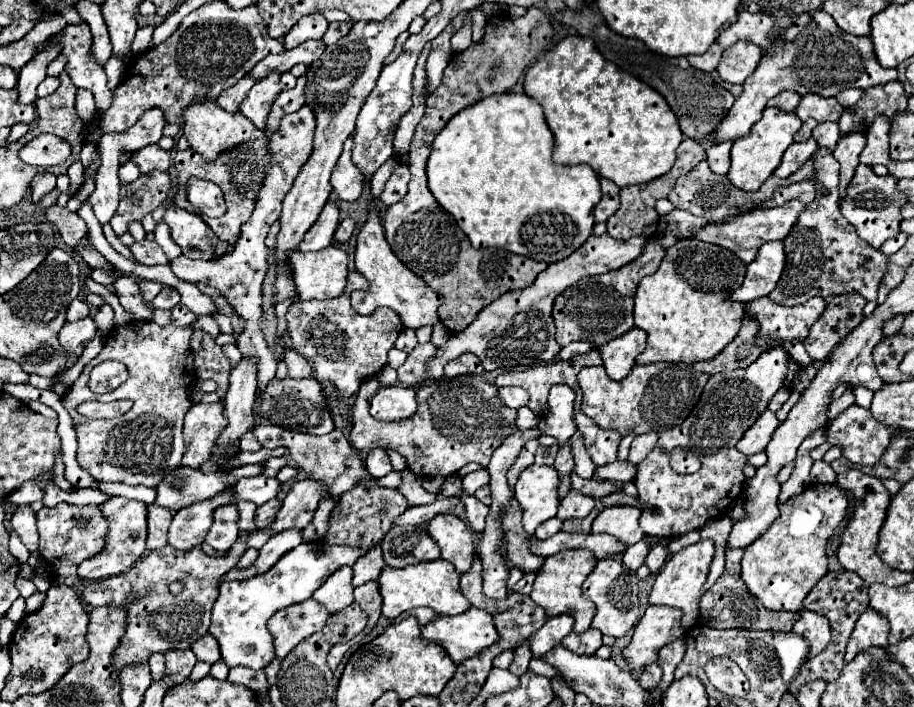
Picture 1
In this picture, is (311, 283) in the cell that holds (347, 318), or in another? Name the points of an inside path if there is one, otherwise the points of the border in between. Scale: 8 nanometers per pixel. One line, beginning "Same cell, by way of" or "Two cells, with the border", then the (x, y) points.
Two cells, with the border (286, 335), (287, 319), (285, 319), (285, 315), (288, 308), (297, 301), (311, 299), (327, 300), (339, 297), (346, 287), (348, 269)

